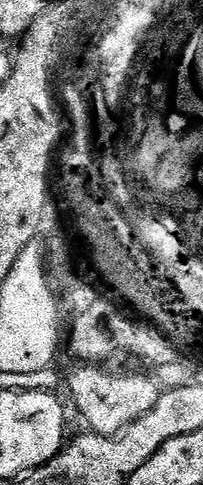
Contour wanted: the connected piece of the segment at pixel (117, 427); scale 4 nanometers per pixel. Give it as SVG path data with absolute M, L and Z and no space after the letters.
M80 363L68 377L68 389L78 412L84 416L87 428L99 437L119 437L140 417L144 417L158 403L162 392L152 377L144 373L111 373L96 363Z

